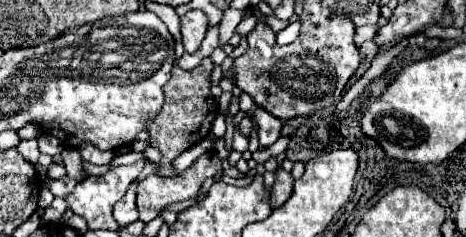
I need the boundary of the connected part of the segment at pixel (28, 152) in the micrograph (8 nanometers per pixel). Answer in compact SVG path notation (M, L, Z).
M30 139L30 141L20 141L18 147L16 147L16 151L18 151L26 161L30 161L32 165L38 163L38 155L40 155L40 151L38 151L38 145L36 145L34 139Z

